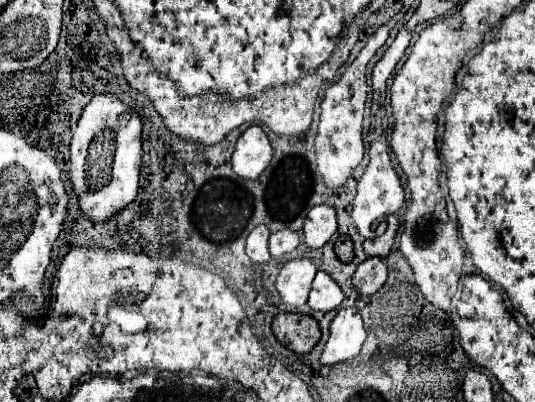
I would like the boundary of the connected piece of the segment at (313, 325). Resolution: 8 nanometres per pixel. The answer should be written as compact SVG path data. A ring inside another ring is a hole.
M296 312L278 314L272 320L272 332L278 338L278 342L282 342L288 350L296 354L310 352L320 340L318 322L312 316L304 316Z

